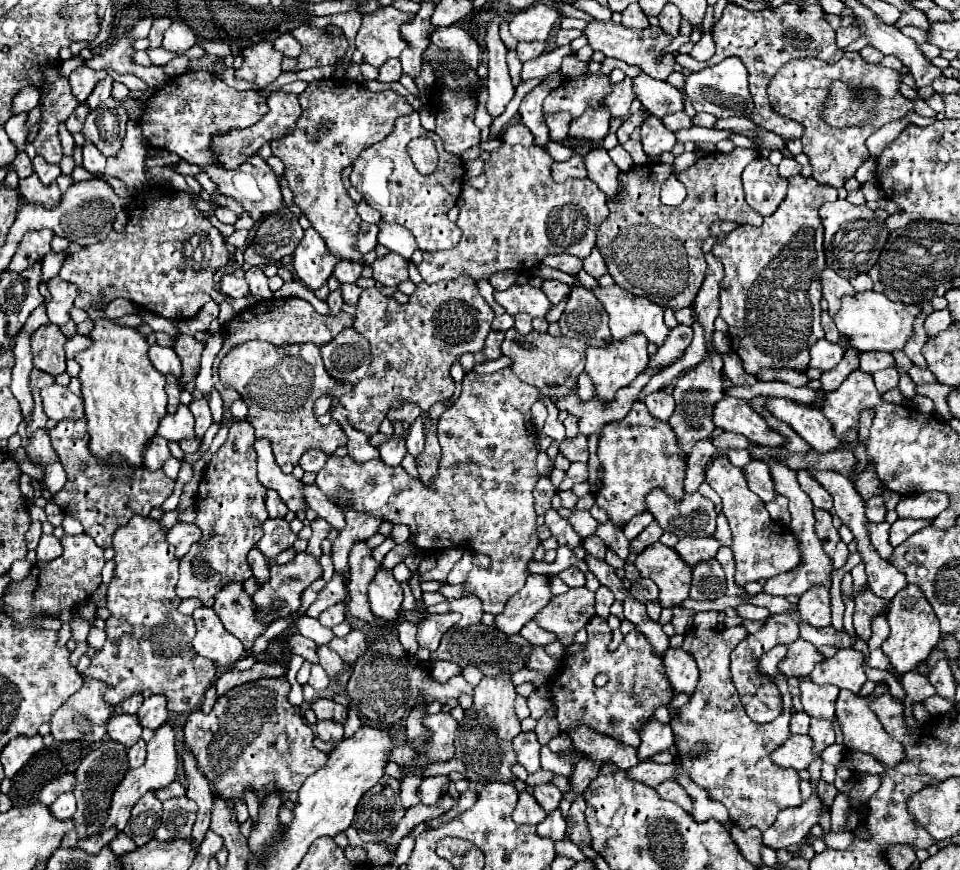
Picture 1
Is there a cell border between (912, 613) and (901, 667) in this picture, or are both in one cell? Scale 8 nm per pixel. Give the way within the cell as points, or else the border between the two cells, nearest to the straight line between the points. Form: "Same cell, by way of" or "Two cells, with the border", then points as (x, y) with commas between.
Same cell, by way of (908, 640)

